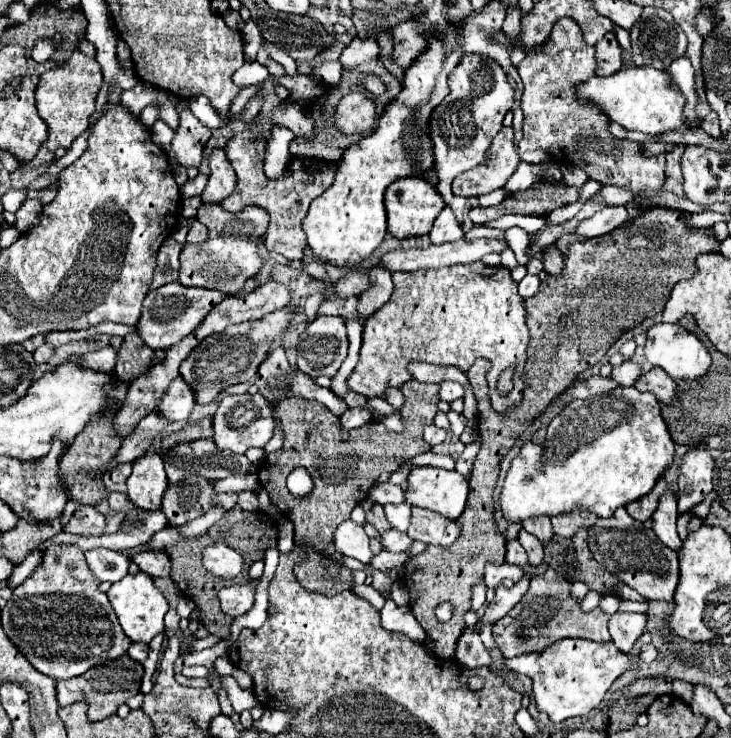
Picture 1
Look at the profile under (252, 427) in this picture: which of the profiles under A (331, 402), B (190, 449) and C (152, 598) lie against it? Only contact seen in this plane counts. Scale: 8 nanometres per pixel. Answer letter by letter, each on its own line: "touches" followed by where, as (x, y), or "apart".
A: touches (263, 396)
B: touches (226, 449)
C: apart

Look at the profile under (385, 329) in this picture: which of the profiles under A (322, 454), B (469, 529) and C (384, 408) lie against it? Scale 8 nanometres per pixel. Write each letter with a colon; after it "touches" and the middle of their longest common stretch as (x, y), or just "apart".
A: touches (405, 381)
B: touches (521, 374)
C: touches (376, 396)

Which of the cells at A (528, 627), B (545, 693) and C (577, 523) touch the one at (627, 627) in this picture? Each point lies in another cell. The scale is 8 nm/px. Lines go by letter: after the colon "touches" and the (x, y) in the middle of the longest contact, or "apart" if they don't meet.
A: touches (608, 629)
B: touches (617, 647)
C: apart

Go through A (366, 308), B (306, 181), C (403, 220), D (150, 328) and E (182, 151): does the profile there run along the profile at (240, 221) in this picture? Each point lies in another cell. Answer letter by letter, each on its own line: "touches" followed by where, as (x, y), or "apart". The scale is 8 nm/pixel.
A: apart
B: touches (243, 209)
C: apart
D: touches (202, 287)
E: apart

